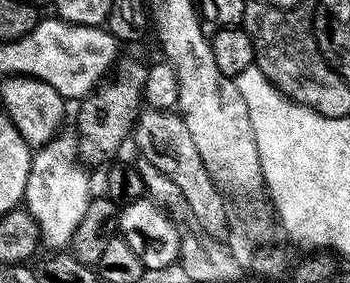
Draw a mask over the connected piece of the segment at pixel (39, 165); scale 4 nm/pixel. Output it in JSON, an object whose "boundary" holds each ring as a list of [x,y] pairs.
{"boundary":[[[62,132],[52,138],[33,154],[27,176],[23,206],[39,224],[41,241],[49,248],[65,248],[72,243],[75,228],[79,220],[83,220],[83,212],[87,212],[91,197],[90,171],[78,159],[77,139],[78,135],[73,132]]]}

